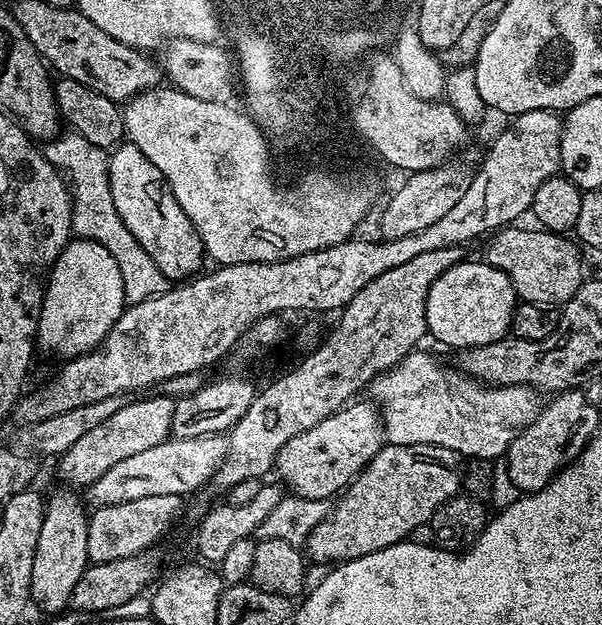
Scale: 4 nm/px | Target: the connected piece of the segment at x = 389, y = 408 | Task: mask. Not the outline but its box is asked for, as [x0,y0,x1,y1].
[369,349,541,461]

